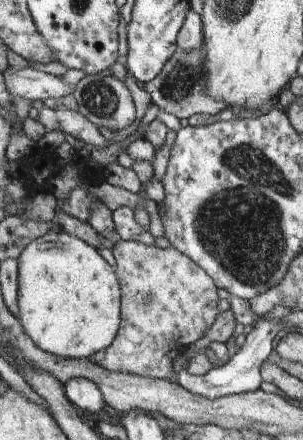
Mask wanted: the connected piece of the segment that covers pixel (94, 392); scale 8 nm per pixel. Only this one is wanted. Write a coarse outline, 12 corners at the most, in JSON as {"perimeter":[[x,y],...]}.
{"perimeter":[[74,378],[65,396],[85,417],[105,408],[93,381]]}

